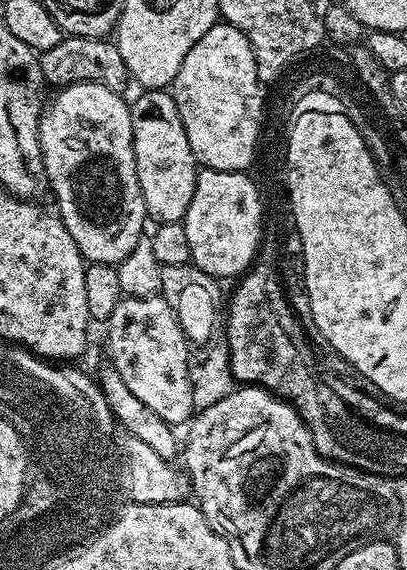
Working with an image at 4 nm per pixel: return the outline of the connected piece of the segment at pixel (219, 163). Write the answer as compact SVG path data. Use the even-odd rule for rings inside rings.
M217 23L209 31L205 31L205 35L201 35L201 39L193 43L189 55L185 55L185 63L181 63L181 71L177 71L175 80L169 86L169 92L177 103L181 123L185 123L189 147L193 147L193 155L202 168L238 173L238 165L247 165L249 151L255 145L255 126L265 119L265 88L258 82L260 76L253 47L246 35L235 25Z

